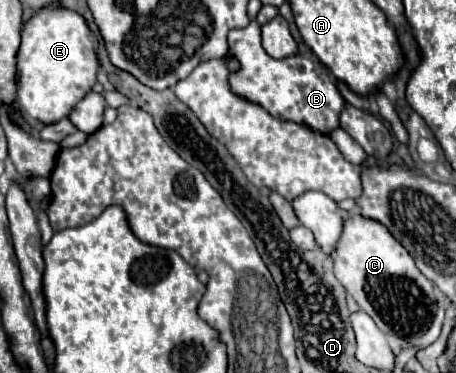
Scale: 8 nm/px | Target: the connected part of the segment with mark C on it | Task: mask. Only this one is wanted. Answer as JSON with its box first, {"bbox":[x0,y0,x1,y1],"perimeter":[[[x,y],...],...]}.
{"bbox":[331,215,437,339],"perimeter":[[[349,215],[343,221],[343,233],[331,257],[337,281],[383,333],[405,339],[429,329],[437,311],[433,283],[423,277],[413,257],[395,241],[385,225],[365,219],[363,215]]]}

